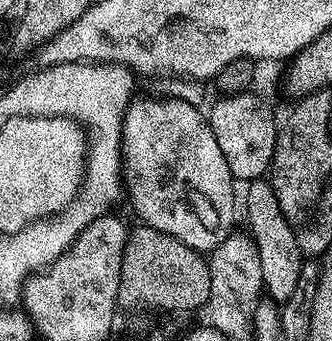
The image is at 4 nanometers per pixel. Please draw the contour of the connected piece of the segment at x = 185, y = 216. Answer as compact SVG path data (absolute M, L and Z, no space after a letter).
M131 99L130 109L122 123L122 178L124 192L130 195L130 204L141 223L155 228L195 252L208 254L224 238L232 235L234 224L234 188L236 181L230 175L228 162L220 154L220 146L212 134L207 117L182 100Z

